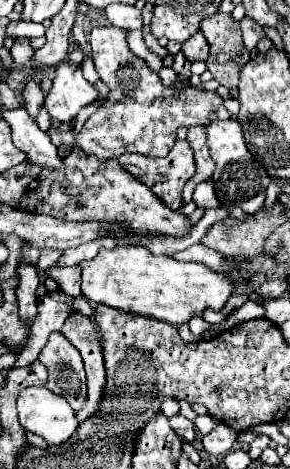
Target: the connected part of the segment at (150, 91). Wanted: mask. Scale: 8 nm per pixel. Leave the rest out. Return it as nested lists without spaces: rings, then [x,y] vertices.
[[[97,26],[89,34],[89,44],[93,50],[93,62],[97,68],[99,78],[109,86],[109,98],[99,106],[99,110],[83,124],[79,132],[75,130],[62,130],[51,127],[46,133],[50,136],[55,146],[69,146],[69,148],[79,148],[83,154],[95,154],[99,160],[107,162],[111,158],[119,158],[119,154],[133,152],[133,154],[149,154],[149,156],[161,156],[169,154],[171,146],[175,144],[177,138],[177,128],[181,126],[207,126],[215,120],[229,120],[231,114],[223,106],[223,98],[213,92],[213,90],[201,90],[195,86],[183,86],[181,90],[175,86],[165,86],[155,74],[145,60],[135,56],[127,42],[125,42],[125,32],[115,26]]]

